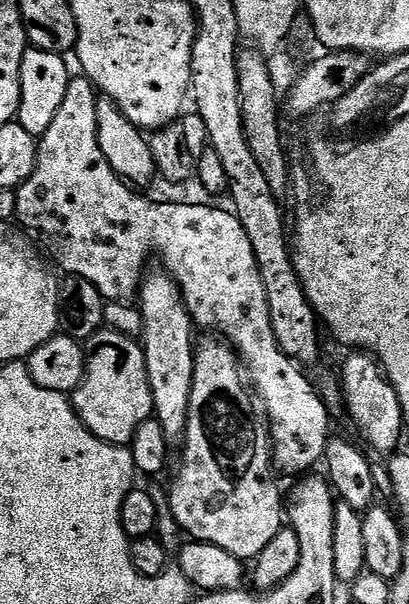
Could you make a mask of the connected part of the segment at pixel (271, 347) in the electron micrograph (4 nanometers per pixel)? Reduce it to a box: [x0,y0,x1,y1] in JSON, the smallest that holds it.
[16,74,330,478]

